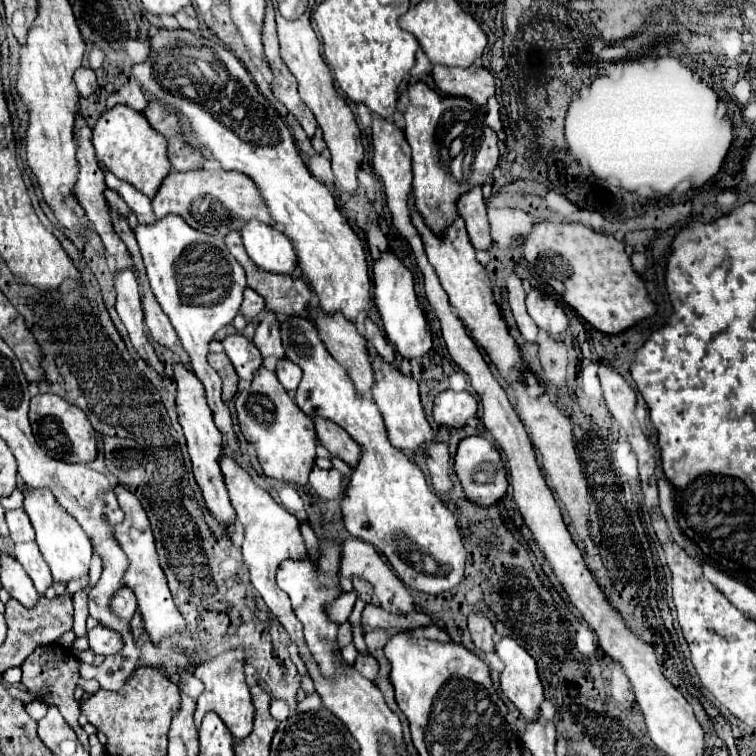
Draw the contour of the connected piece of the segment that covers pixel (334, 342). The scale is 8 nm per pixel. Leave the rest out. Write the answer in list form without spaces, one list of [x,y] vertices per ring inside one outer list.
[[[318,309],[318,317],[314,319],[314,325],[320,331],[320,337],[328,349],[328,353],[346,369],[346,373],[350,375],[356,393],[362,397],[372,397],[372,387],[374,387],[374,369],[372,369],[372,361],[370,361],[370,349],[366,345],[366,339],[360,335],[360,331],[356,329],[354,323],[346,321],[342,317],[342,313],[336,315],[324,315]]]

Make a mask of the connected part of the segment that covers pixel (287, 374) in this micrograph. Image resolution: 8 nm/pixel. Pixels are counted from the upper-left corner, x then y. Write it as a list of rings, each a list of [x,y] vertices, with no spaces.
[[[282,359],[278,361],[278,367],[276,367],[276,375],[280,379],[280,383],[284,385],[284,389],[294,395],[298,385],[300,385],[300,379],[302,379],[302,369],[298,365],[294,365],[292,361],[288,359]]]

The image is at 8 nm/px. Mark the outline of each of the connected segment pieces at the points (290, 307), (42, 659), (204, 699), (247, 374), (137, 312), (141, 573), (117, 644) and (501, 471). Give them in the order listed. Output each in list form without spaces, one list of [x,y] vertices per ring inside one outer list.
[[[230,231],[226,235],[226,247],[234,255],[234,259],[244,267],[248,287],[260,293],[266,301],[266,309],[276,315],[302,315],[306,307],[310,305],[310,289],[308,285],[298,277],[290,275],[274,275],[268,271],[262,271],[244,251],[242,237],[236,231]]]
[[[44,645],[44,647],[38,647],[32,655],[26,657],[26,661],[22,663],[22,685],[28,689],[28,691],[36,691],[38,697],[44,701],[44,703],[54,703],[60,713],[64,717],[65,721],[75,731],[81,744],[89,750],[88,734],[78,723],[80,716],[79,702],[74,699],[74,687],[76,687],[76,681],[78,681],[78,661],[74,659],[74,655],[68,651],[68,649],[62,649],[58,645]]]
[[[240,647],[236,649],[228,649],[224,653],[220,653],[218,657],[204,661],[196,667],[194,675],[206,685],[204,693],[198,697],[196,701],[196,710],[194,713],[194,723],[196,728],[200,727],[200,723],[206,711],[214,711],[218,713],[218,717],[224,721],[224,725],[230,729],[230,733],[236,739],[244,739],[250,729],[252,729],[252,719],[254,719],[254,705],[250,699],[250,691],[246,685],[246,677],[244,677],[244,651]]]
[[[236,333],[236,335],[224,337],[222,345],[224,345],[224,353],[230,357],[238,377],[250,381],[252,375],[256,373],[256,369],[262,365],[262,355],[254,347],[254,343],[250,343],[246,337]]]
[[[132,267],[116,271],[116,275],[114,275],[114,287],[116,287],[116,295],[118,295],[116,297],[116,311],[118,311],[122,323],[126,325],[126,329],[130,333],[130,341],[132,341],[134,349],[158,373],[162,373],[164,367],[158,361],[158,357],[156,357],[150,341],[146,339],[144,313],[142,313],[142,303],[140,303],[140,291],[138,291],[138,283],[136,283],[136,275],[134,275]]]
[[[116,487],[116,495],[118,495],[118,503],[122,505],[122,511],[126,513],[124,523],[120,523],[114,529],[114,537],[120,543],[122,551],[126,553],[128,561],[130,561],[130,567],[126,571],[124,581],[134,591],[134,595],[138,597],[138,611],[142,615],[144,629],[150,635],[150,641],[154,645],[160,645],[164,639],[178,635],[178,633],[184,633],[186,621],[184,621],[182,613],[178,613],[178,607],[172,601],[172,595],[170,595],[170,589],[168,589],[168,583],[166,583],[166,575],[164,575],[164,571],[158,563],[158,555],[156,555],[156,547],[154,547],[154,535],[152,535],[146,511],[142,509],[136,495],[130,493],[128,489]]]
[[[100,625],[88,631],[88,641],[90,641],[90,649],[98,655],[112,655],[122,647],[122,639],[118,637],[118,633]]]
[[[476,435],[476,437],[466,437],[460,441],[456,457],[454,457],[454,467],[456,467],[456,475],[464,487],[464,493],[470,501],[482,505],[482,507],[490,507],[494,503],[498,503],[508,489],[508,475],[506,475],[506,463],[502,461],[500,451],[494,447],[492,441]]]

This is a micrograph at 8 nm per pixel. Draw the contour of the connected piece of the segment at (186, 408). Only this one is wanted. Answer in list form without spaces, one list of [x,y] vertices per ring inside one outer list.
[[[174,361],[174,379],[178,385],[178,395],[176,395],[176,409],[178,409],[178,421],[184,429],[188,453],[192,459],[192,471],[194,479],[200,485],[208,509],[214,513],[214,517],[226,527],[234,519],[234,509],[228,499],[228,491],[224,485],[224,477],[220,471],[220,457],[222,457],[222,433],[218,433],[218,427],[214,425],[210,407],[206,405],[206,393],[202,389],[202,383],[190,369],[186,369],[180,361]]]

